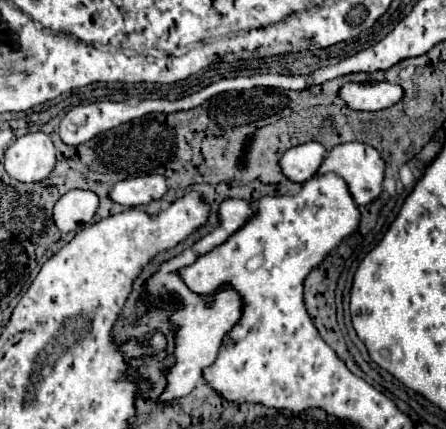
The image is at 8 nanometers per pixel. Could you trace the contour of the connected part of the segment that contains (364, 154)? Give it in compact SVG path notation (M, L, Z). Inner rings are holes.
M342 143L336 145L324 159L318 175L334 171L340 175L358 205L370 205L382 193L384 159L366 143Z

